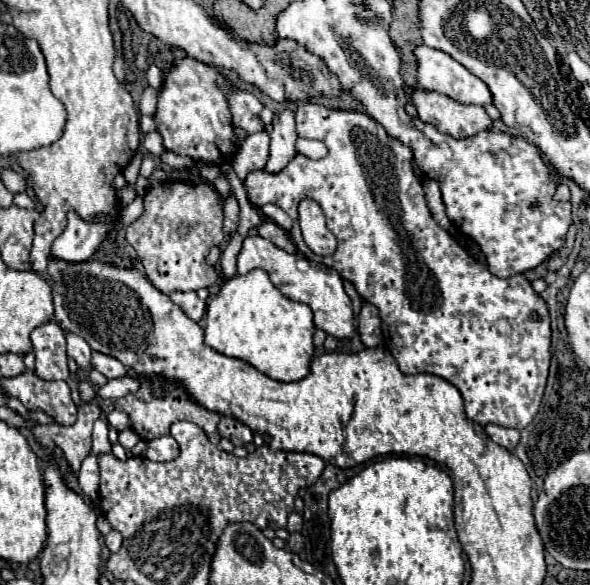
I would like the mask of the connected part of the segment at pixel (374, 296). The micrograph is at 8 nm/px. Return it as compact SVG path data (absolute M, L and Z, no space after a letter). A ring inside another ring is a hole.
M305 103L299 105L295 123L297 135L321 139L327 145L327 155L317 161L297 155L277 175L269 175L267 171L249 173L245 179L249 201L259 207L265 203L279 205L293 219L291 235L297 249L309 261L335 269L355 285L363 301L379 309L385 345L403 373L433 373L453 383L463 395L467 419L481 427L489 423L513 429L527 427L541 405L551 361L551 329L545 301L531 289L531 283L523 275L511 275L509 279L491 275L485 265L471 259L433 221L423 187L413 173L411 149L399 139L389 137L375 119L359 111L333 111L323 105ZM301 199L313 199L321 205L327 227L337 237L337 251L331 257L317 257L303 243L297 223L297 205Z

